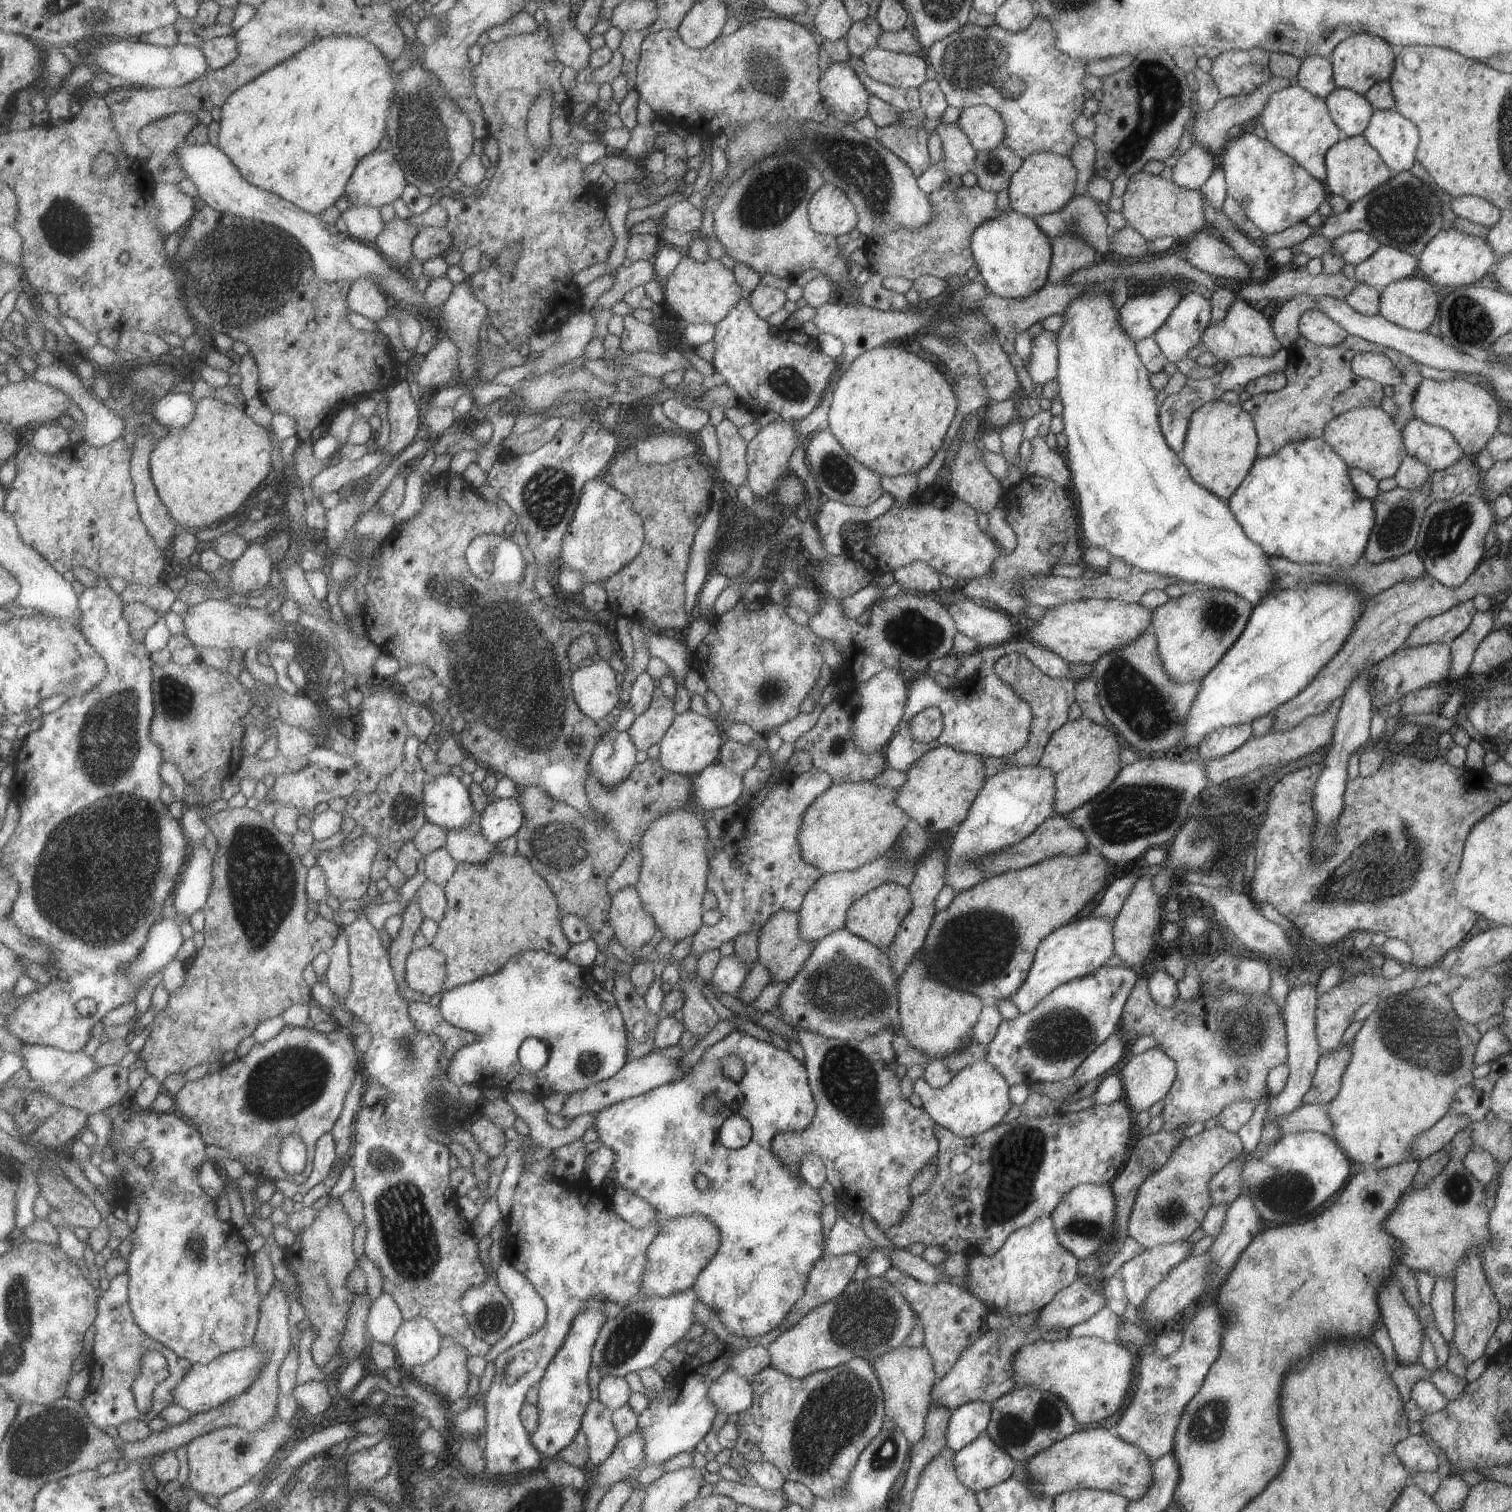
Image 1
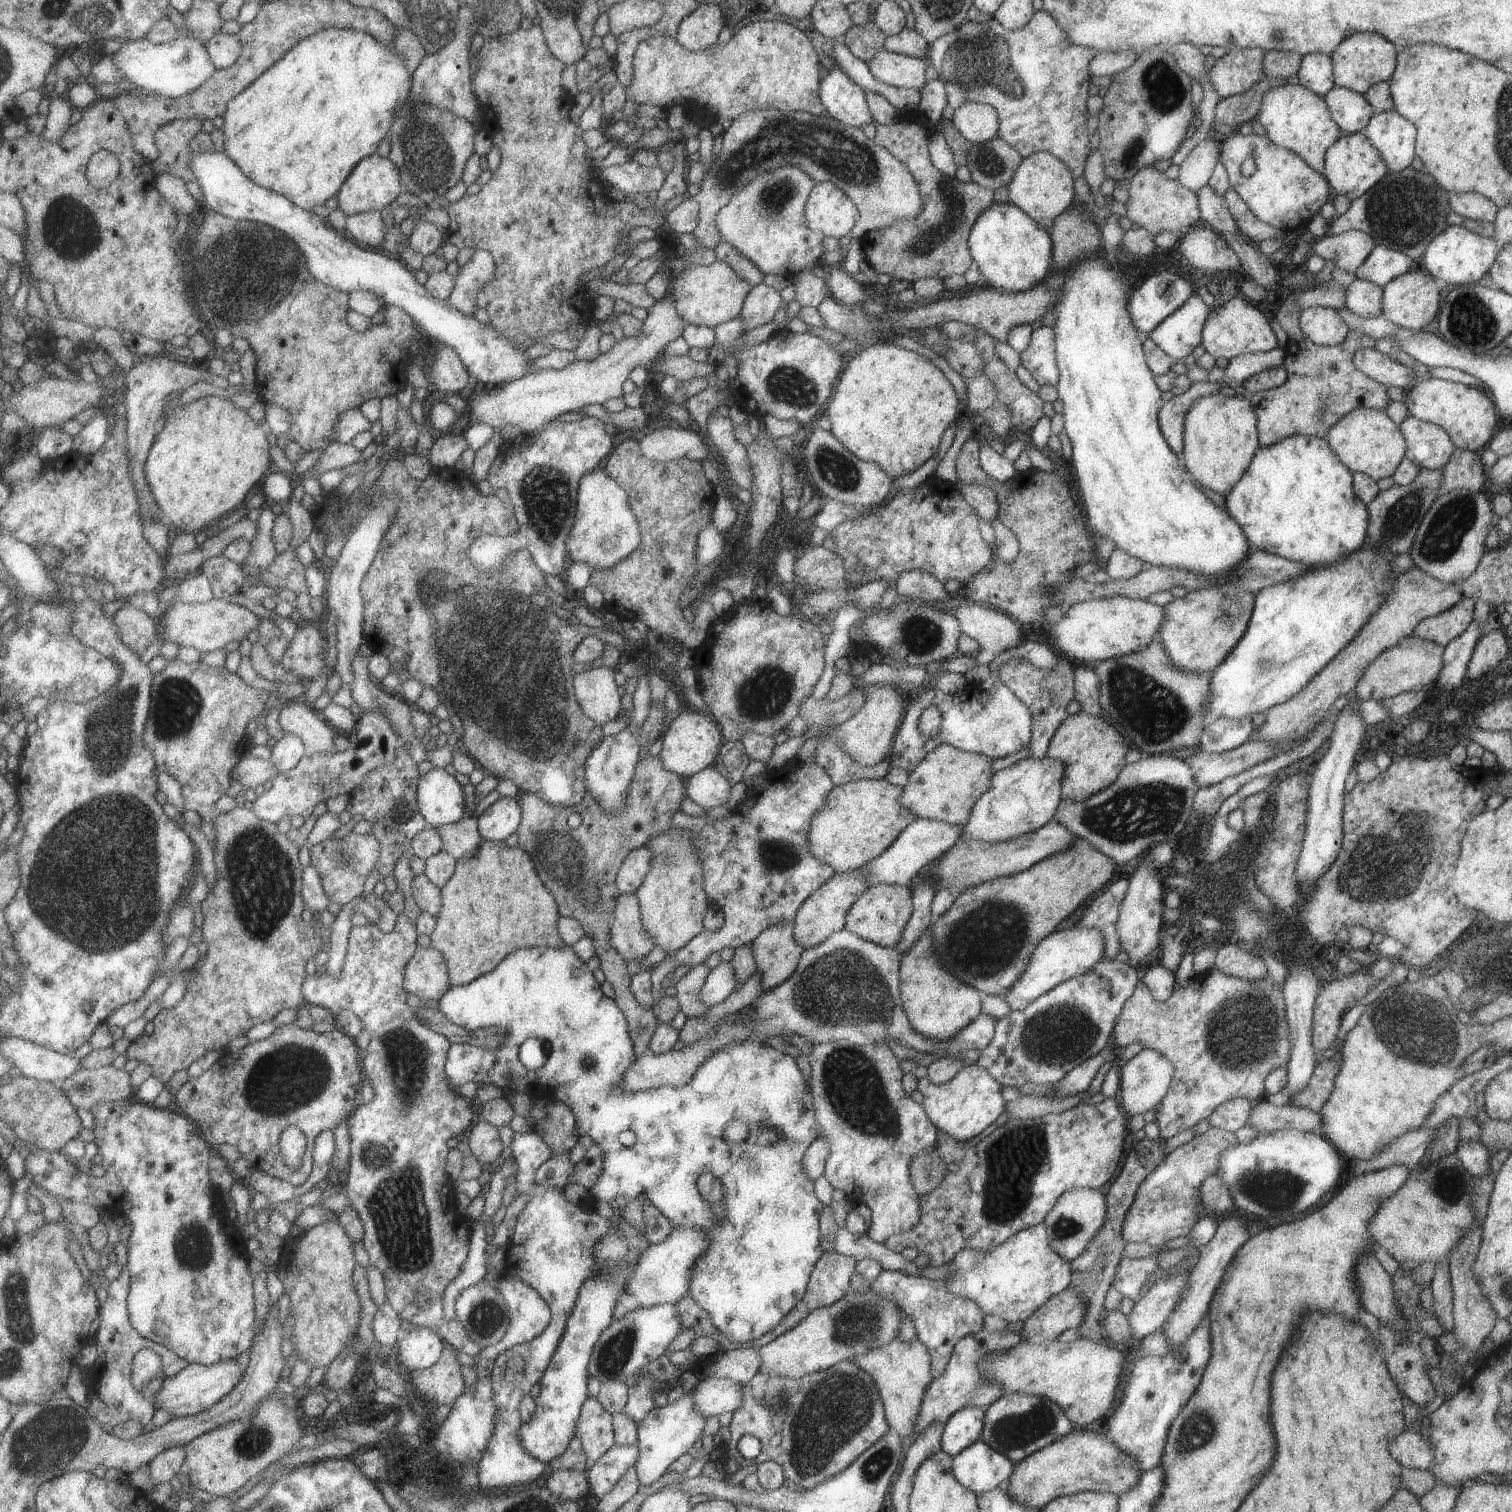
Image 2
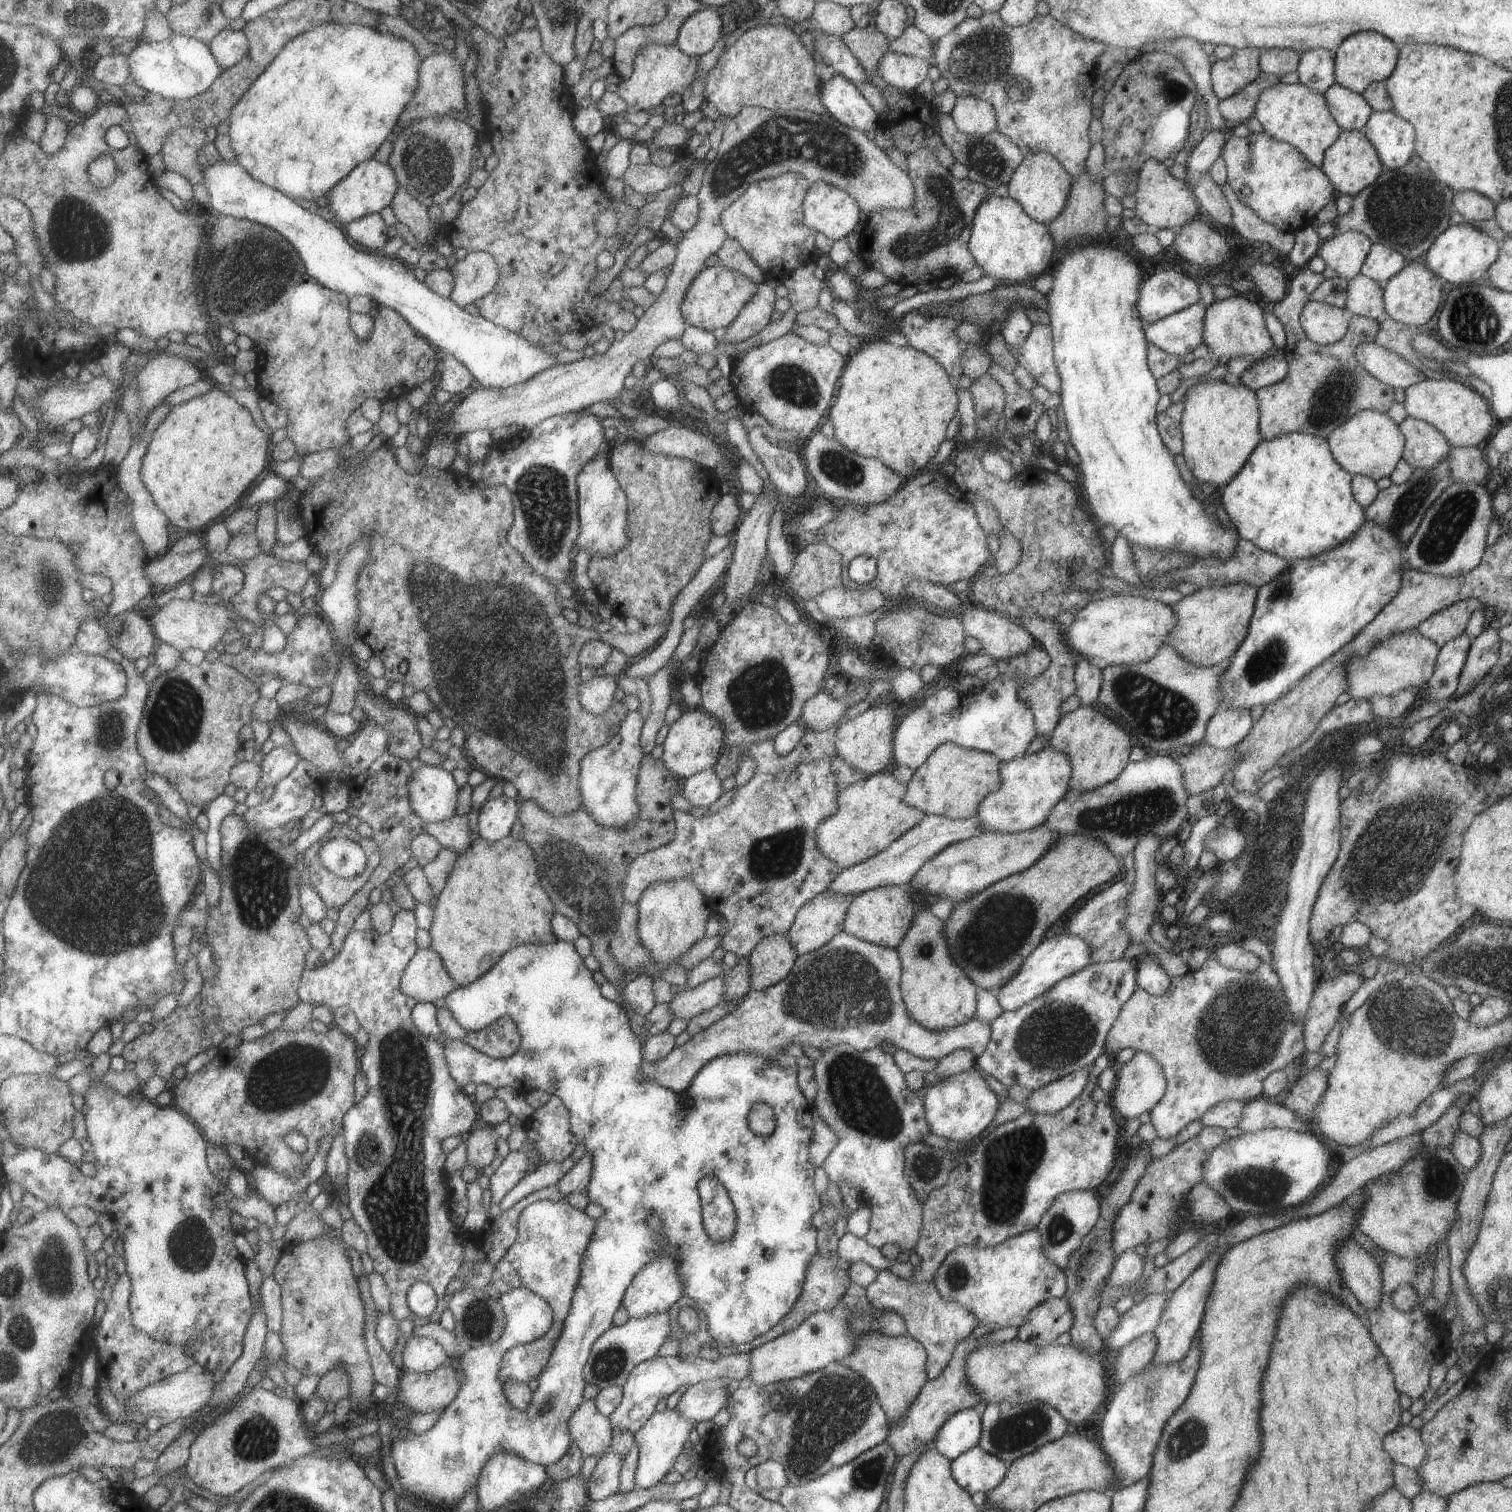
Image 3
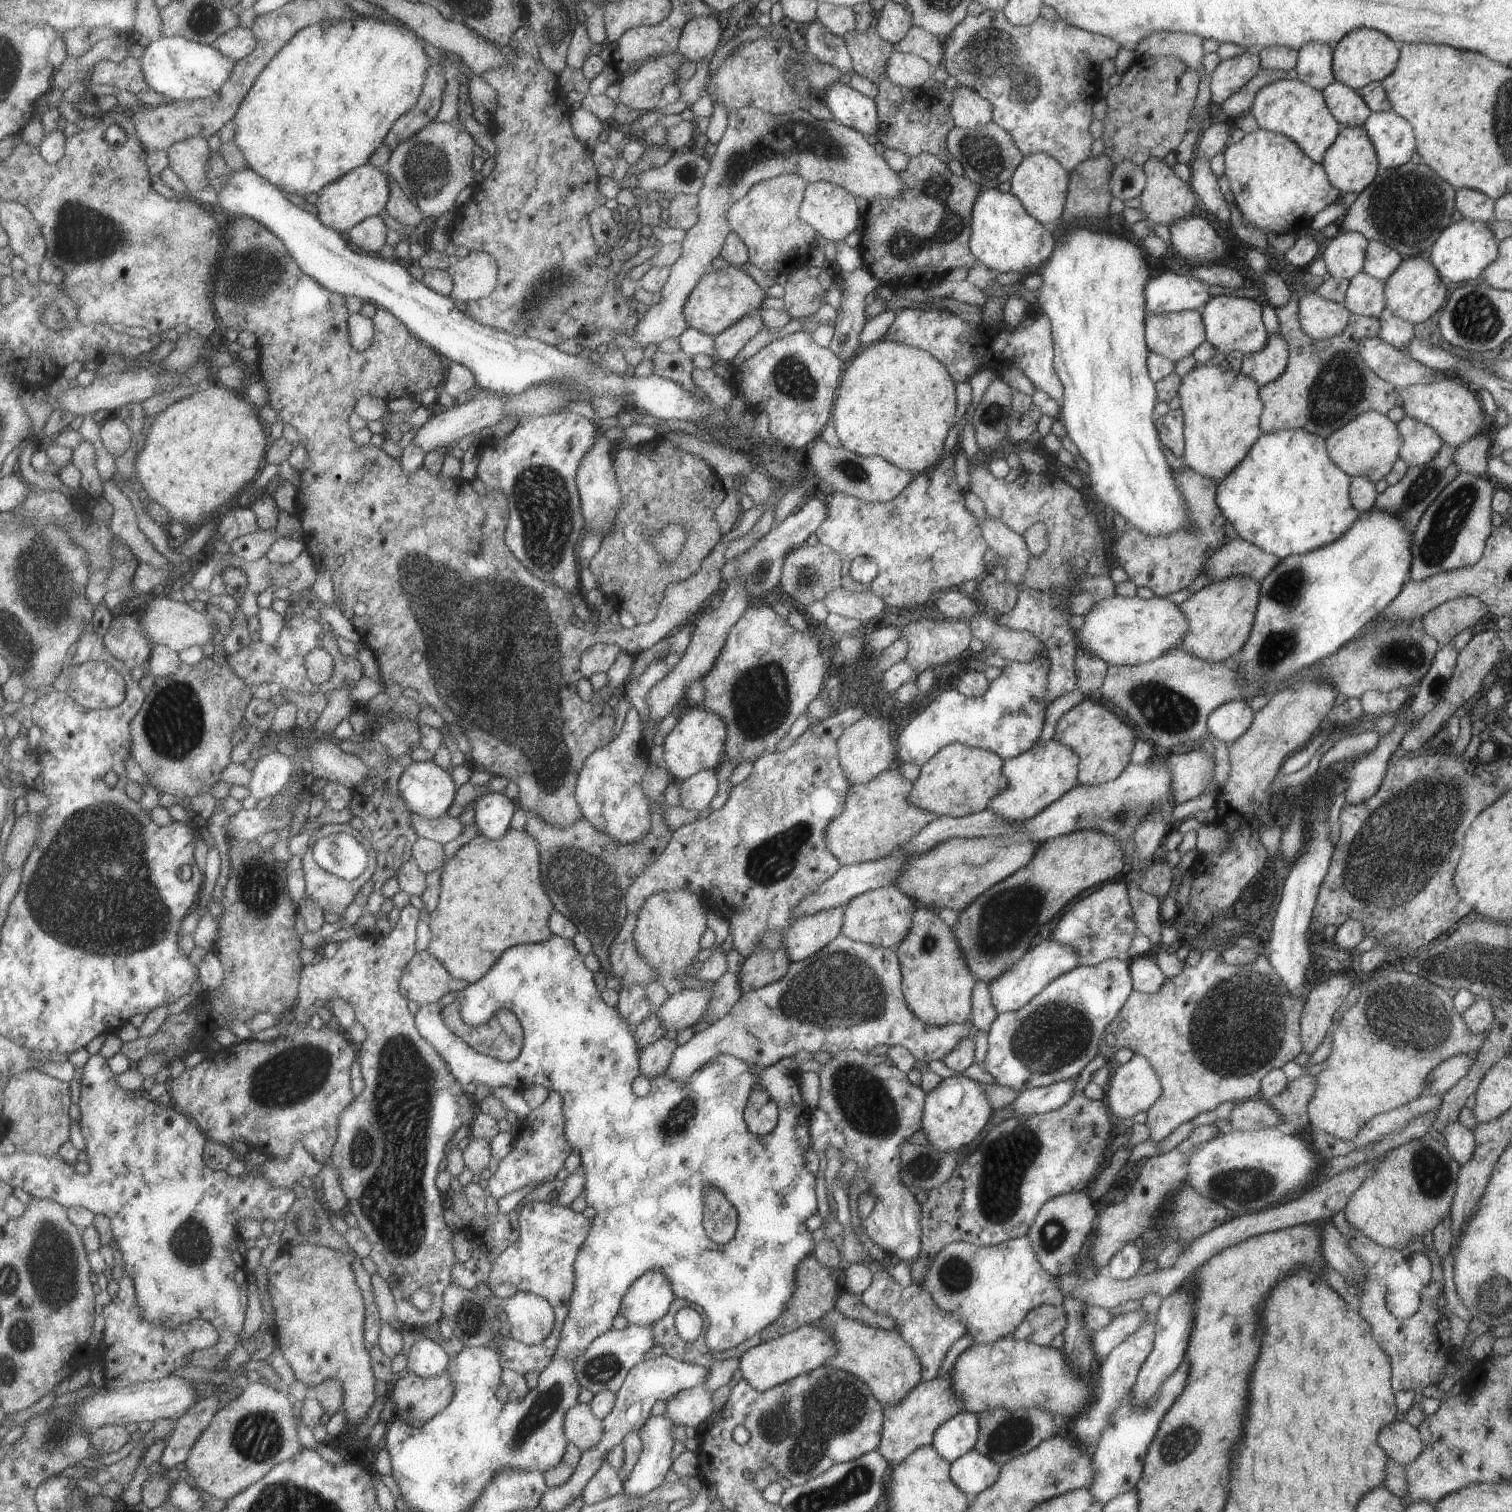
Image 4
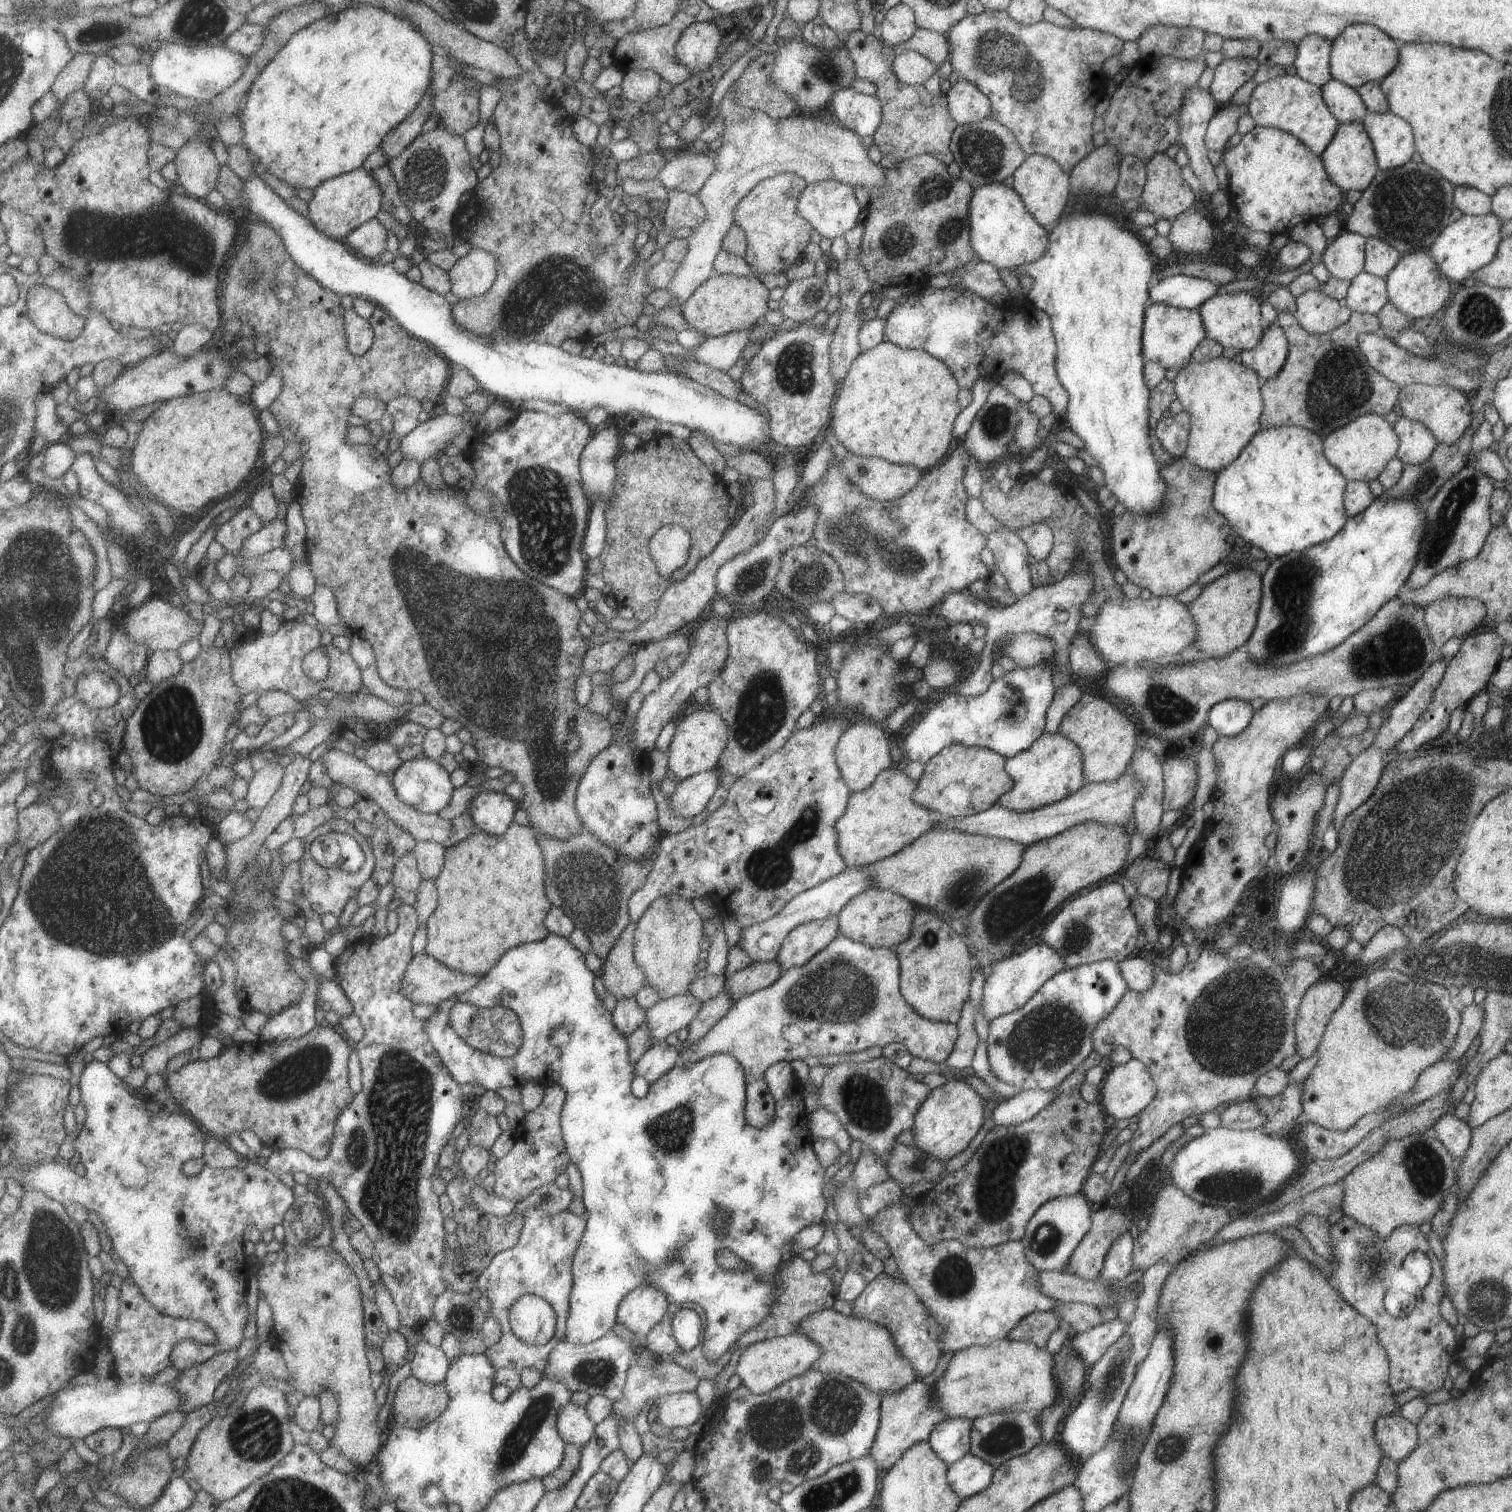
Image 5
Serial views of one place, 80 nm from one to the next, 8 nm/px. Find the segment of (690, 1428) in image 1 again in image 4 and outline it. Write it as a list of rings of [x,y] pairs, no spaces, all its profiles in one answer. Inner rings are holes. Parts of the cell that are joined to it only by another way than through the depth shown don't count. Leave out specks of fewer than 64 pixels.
[[[664,1416],[647,1417],[639,1428],[642,1449],[633,1470],[622,1481],[622,1494],[628,1497],[643,1496],[657,1488],[672,1464],[669,1459],[674,1439],[670,1420]]]

